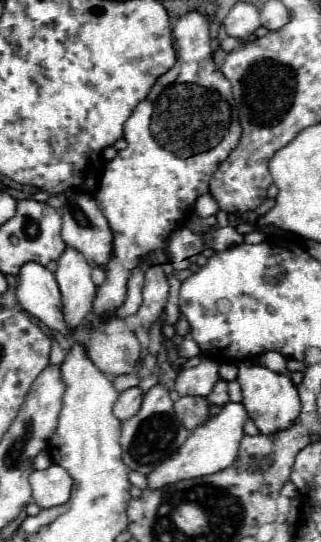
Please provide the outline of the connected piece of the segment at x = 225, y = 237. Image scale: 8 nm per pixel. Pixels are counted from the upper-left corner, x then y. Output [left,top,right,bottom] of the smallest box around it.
[213,227,243,251]

